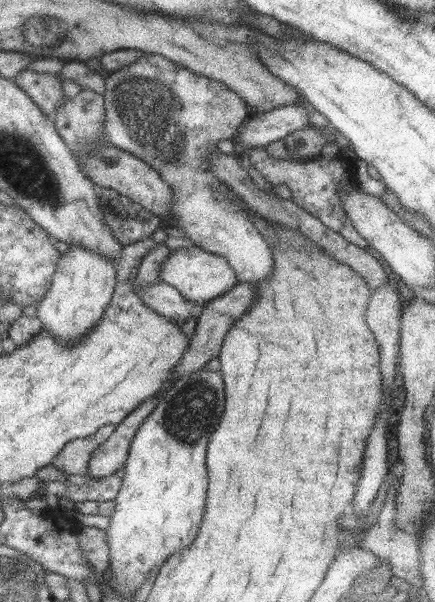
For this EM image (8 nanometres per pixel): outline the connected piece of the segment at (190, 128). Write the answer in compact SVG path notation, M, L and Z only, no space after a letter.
M144 54L144 56L139 58L134 64L123 66L121 70L110 71L105 80L105 122L103 122L103 136L109 144L113 144L124 152L129 152L136 158L143 160L146 164L151 165L151 167L159 171L159 175L163 177L163 181L171 185L171 193L173 193L173 208L171 209L173 209L173 214L169 217L173 218L173 222L175 222L173 227L177 226L177 228L183 230L185 232L184 237L190 238L195 246L207 252L225 257L225 259L229 261L231 269L233 269L235 275L237 275L237 282L253 283L257 282L257 280L267 278L267 276L273 272L273 264L275 264L275 261L273 261L273 249L269 246L270 242L265 240L265 237L257 230L257 226L253 224L251 218L249 218L249 214L245 212L245 210L241 210L241 206L239 206L237 200L235 200L235 195L237 194L232 192L227 184L219 182L217 176L213 176L210 161L208 160L208 155L211 152L218 151L217 143L219 140L227 140L235 137L239 128L244 124L243 120L249 116L249 110L247 110L248 104L245 100L240 98L237 93L231 90L231 88L228 88L225 84L222 84L219 80L212 80L211 77L199 75L191 71L191 69L174 64L171 60L167 60L161 55Z

